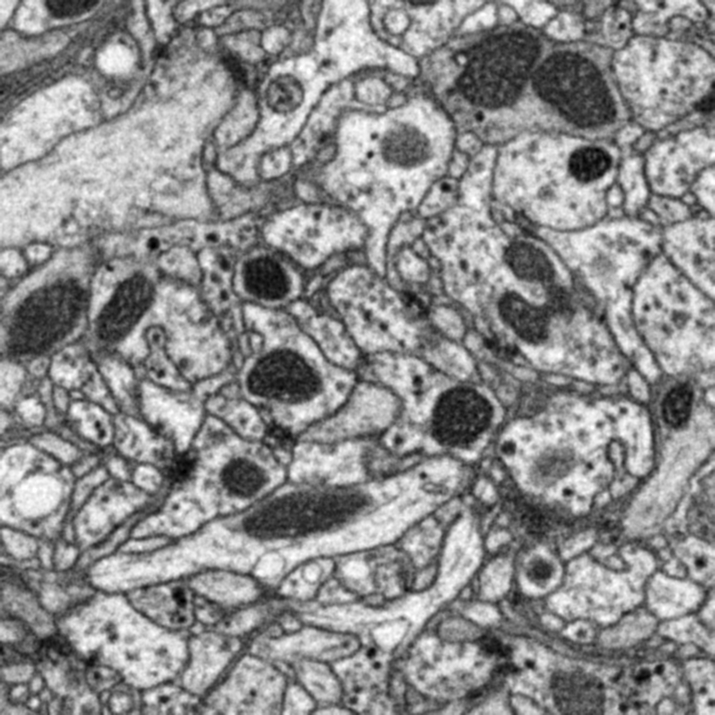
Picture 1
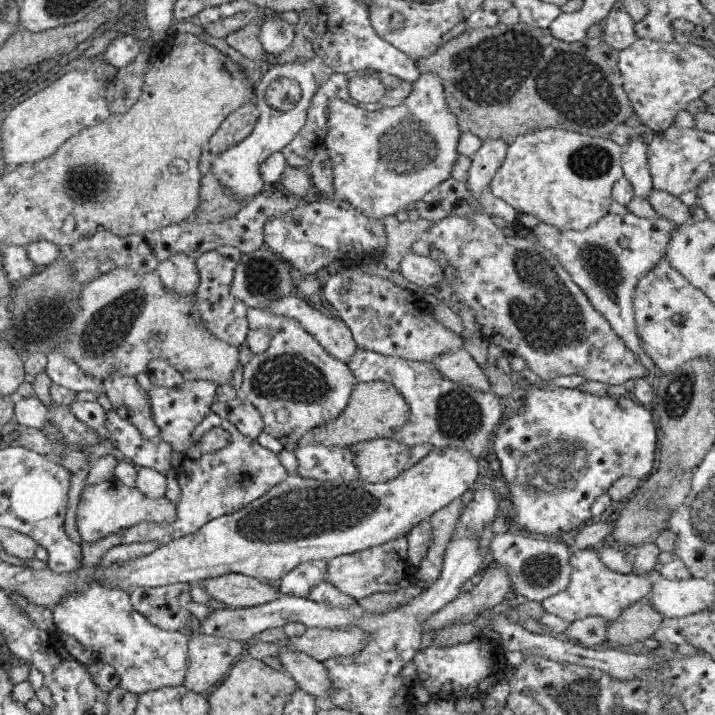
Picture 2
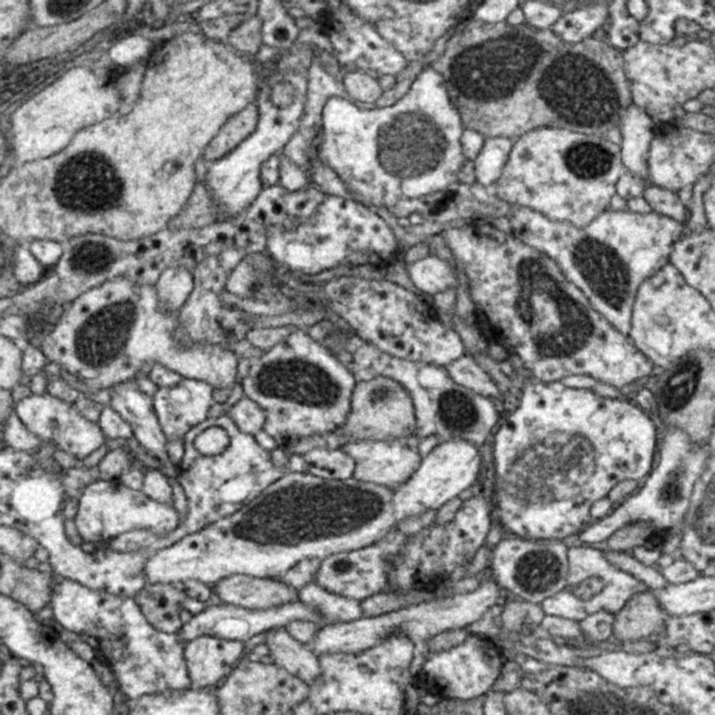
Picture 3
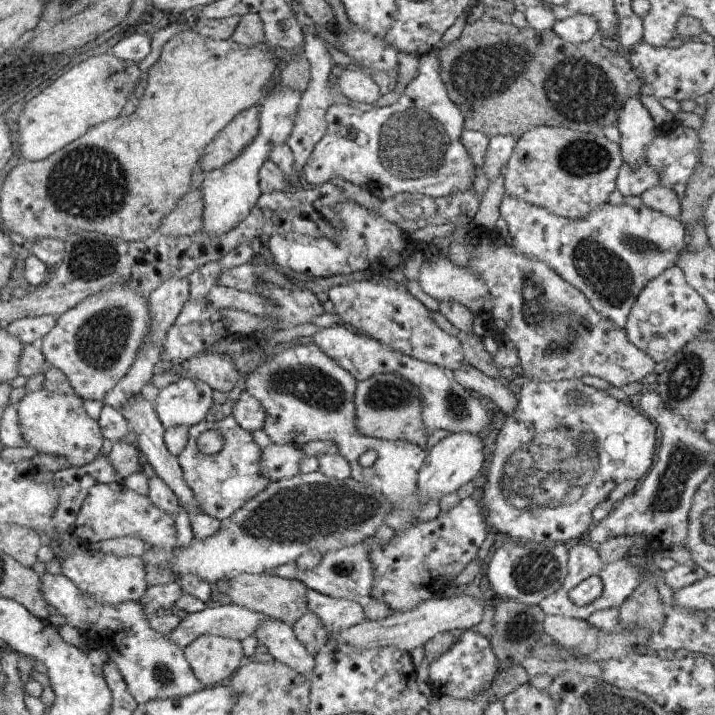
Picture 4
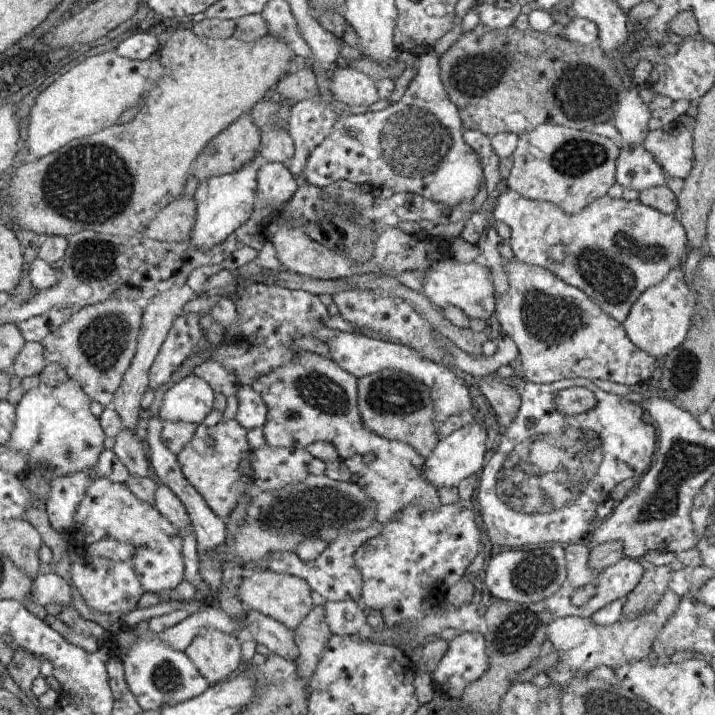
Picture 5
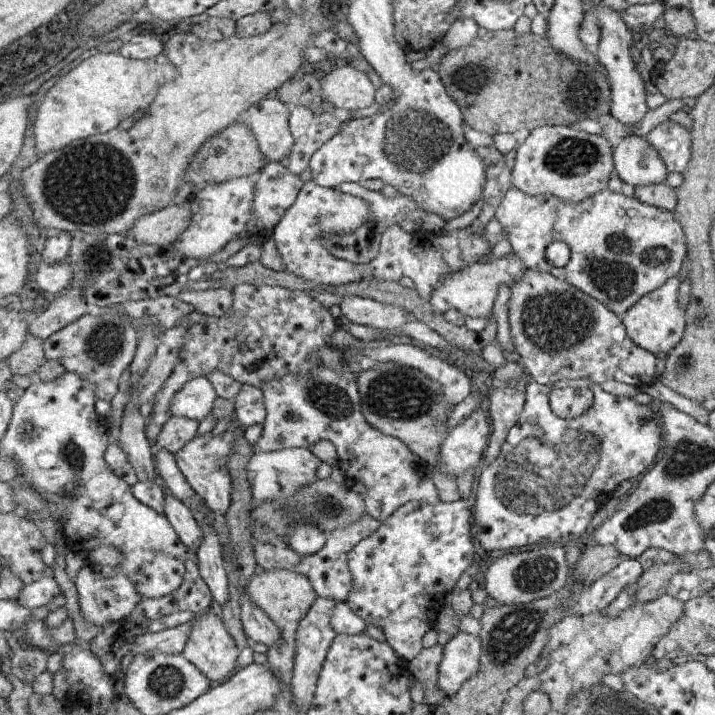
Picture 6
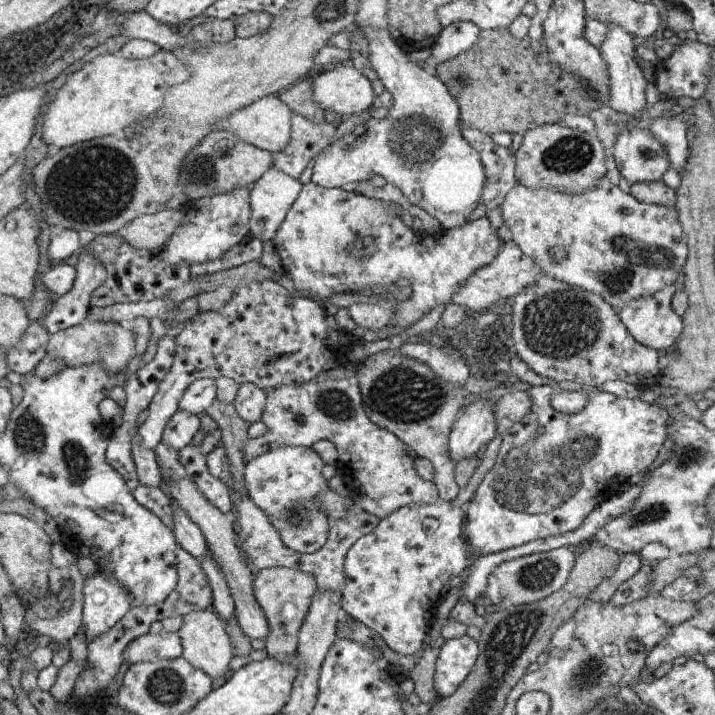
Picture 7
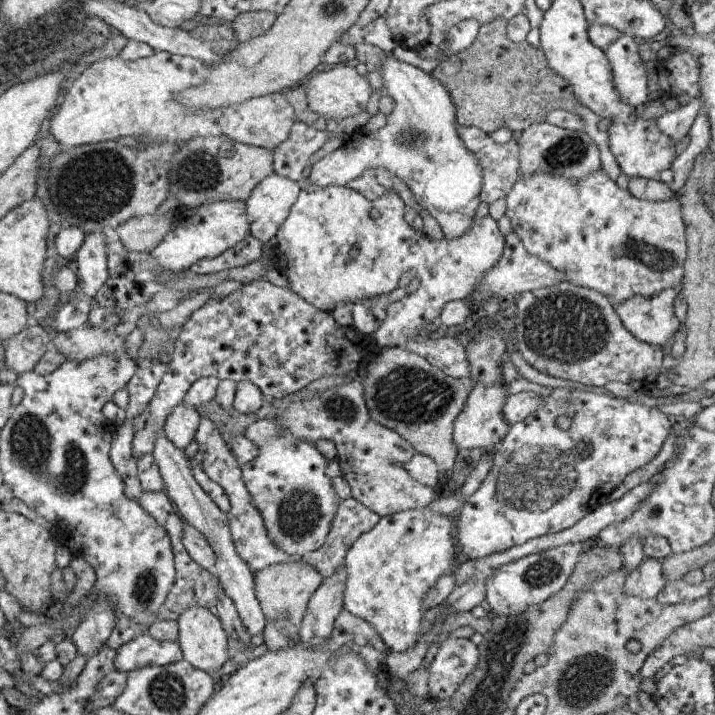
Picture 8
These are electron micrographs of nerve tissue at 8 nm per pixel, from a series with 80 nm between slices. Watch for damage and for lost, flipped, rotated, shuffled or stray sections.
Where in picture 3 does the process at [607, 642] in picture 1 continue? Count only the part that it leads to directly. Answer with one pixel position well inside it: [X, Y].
[642, 616]

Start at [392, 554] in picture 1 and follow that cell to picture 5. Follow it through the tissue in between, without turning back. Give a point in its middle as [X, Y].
[333, 575]

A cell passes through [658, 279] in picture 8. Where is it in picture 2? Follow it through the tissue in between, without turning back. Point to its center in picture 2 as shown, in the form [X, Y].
[607, 260]

